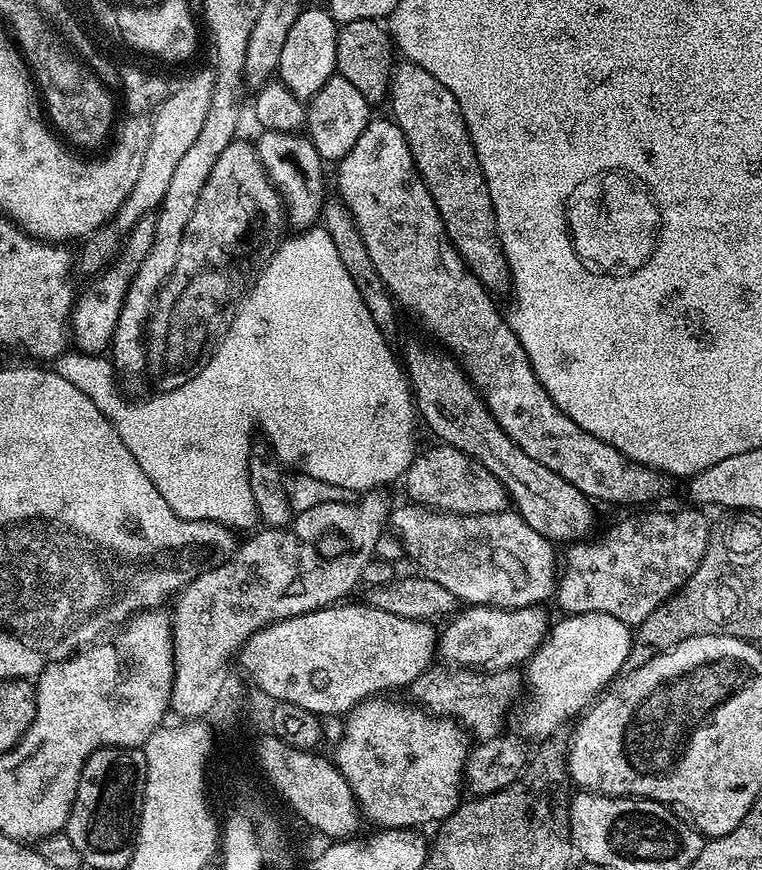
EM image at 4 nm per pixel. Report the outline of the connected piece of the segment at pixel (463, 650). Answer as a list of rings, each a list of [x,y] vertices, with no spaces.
[[[469,605],[448,622],[448,627],[441,629],[437,651],[447,659],[447,663],[457,667],[485,672],[500,672],[502,669],[517,667],[537,651],[550,630],[550,619],[544,610],[535,605],[524,608]]]

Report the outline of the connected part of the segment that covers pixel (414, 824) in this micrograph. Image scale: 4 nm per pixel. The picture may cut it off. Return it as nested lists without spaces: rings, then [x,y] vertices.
[[[373,698],[370,700],[363,700],[362,703],[356,704],[352,707],[352,711],[347,713],[343,717],[342,723],[344,723],[344,737],[340,740],[340,745],[336,748],[336,756],[334,755],[334,763],[336,765],[336,769],[340,771],[342,774],[342,778],[346,778],[346,782],[350,786],[350,790],[354,794],[354,798],[356,799],[359,811],[363,813],[365,817],[368,816],[370,819],[373,820],[374,823],[376,823],[376,826],[379,826],[381,829],[386,828],[415,828],[419,829],[421,827],[420,824],[432,824],[435,825],[437,822],[443,822],[447,820],[448,816],[453,812],[454,809],[459,806],[459,804],[462,803],[462,795],[460,796],[460,788],[462,792],[462,785],[464,784],[464,767],[466,766],[466,762],[468,761],[468,753],[470,751],[470,743],[468,744],[468,740],[470,741],[469,733],[466,731],[463,724],[454,721],[449,720],[447,716],[434,716],[431,712],[419,707],[419,706],[413,706],[411,703],[405,702],[405,704],[399,704],[396,700],[388,700],[392,698]]]

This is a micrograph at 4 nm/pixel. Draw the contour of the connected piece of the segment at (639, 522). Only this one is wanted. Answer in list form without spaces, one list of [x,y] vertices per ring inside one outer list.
[[[688,506],[692,508],[684,508],[681,512],[648,512],[652,510],[644,510],[641,516],[628,516],[625,520],[620,520],[605,536],[600,536],[597,540],[593,538],[585,538],[569,543],[568,548],[562,552],[562,567],[558,572],[558,583],[554,593],[555,603],[560,603],[561,613],[577,616],[578,614],[586,614],[587,612],[597,612],[598,614],[610,614],[614,618],[618,618],[623,624],[635,626],[641,624],[647,616],[649,616],[659,604],[667,600],[669,596],[682,588],[694,574],[694,570],[698,570],[698,566],[702,562],[702,558],[706,554],[706,546],[708,545],[708,534],[710,531],[710,520],[703,516],[701,509],[696,506]]]

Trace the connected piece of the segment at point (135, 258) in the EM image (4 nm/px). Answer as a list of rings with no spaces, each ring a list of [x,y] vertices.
[[[149,214],[129,228],[126,239],[123,241],[122,251],[95,277],[96,280],[84,293],[82,291],[75,297],[75,304],[72,307],[70,317],[70,340],[81,348],[84,354],[100,354],[112,343],[114,326],[118,326],[118,314],[122,310],[122,302],[126,298],[126,290],[146,254],[150,254],[150,245],[154,243],[154,226],[156,225],[155,215]]]

